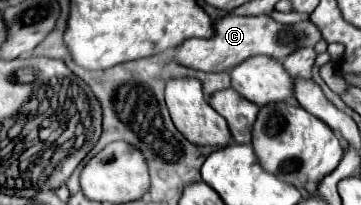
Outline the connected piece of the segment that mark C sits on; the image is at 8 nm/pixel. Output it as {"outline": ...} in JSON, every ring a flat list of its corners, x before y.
{"outline":[[222,16,214,20,214,36,212,38,188,38,178,48,172,50,172,58,192,70,202,70,202,72,224,72,228,68,238,66,242,60,250,56,270,56,276,60,282,60,284,56,292,54,298,46,314,46,320,40,318,28,308,20,308,22,298,22,292,26,284,26,274,22,268,16]]}

